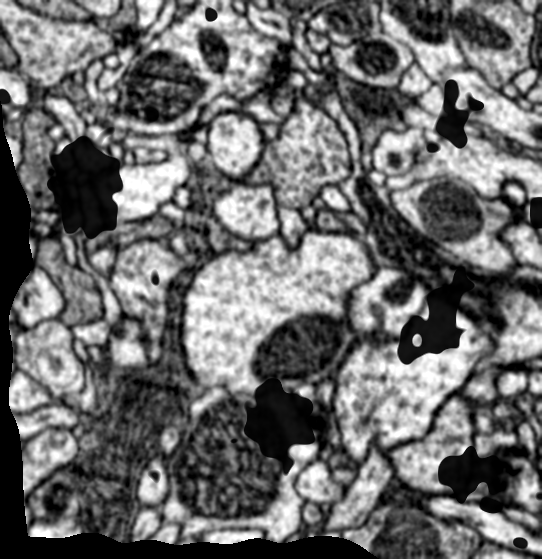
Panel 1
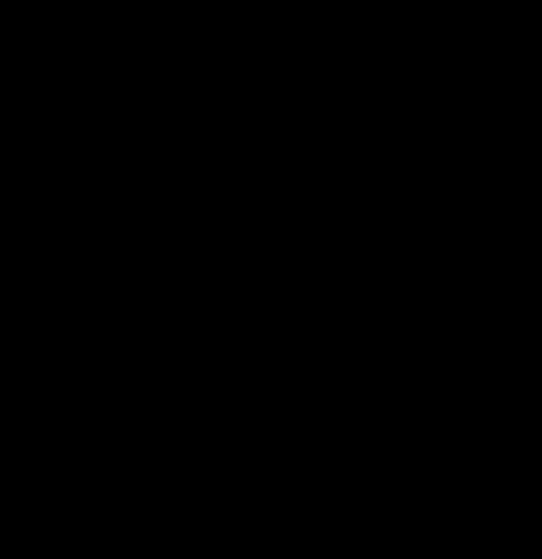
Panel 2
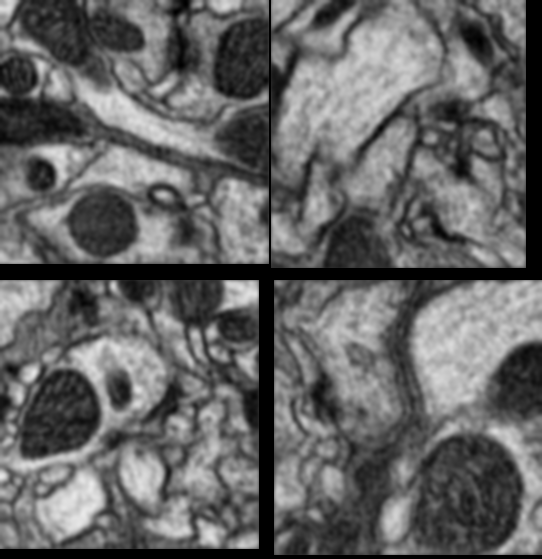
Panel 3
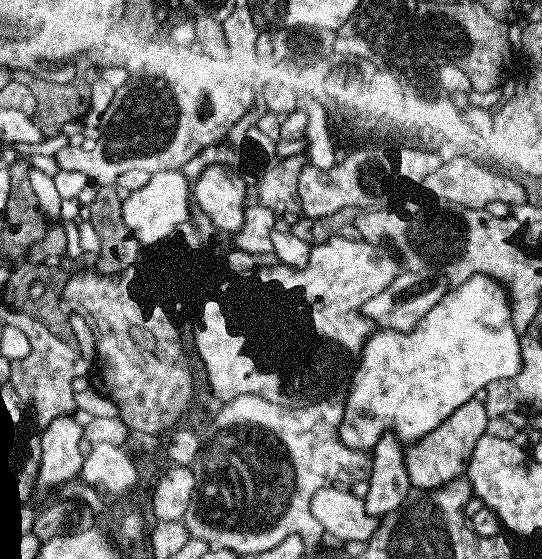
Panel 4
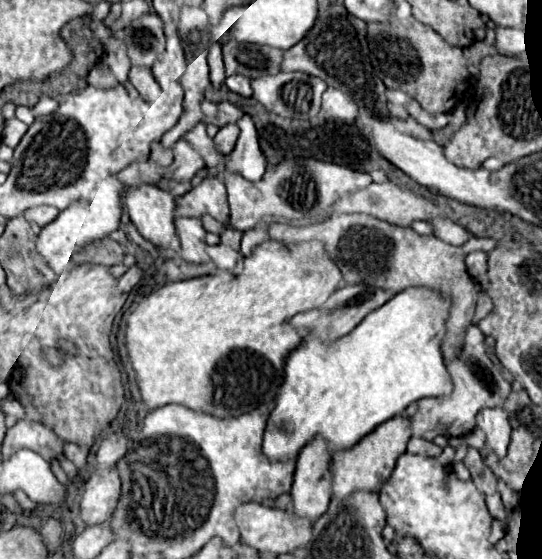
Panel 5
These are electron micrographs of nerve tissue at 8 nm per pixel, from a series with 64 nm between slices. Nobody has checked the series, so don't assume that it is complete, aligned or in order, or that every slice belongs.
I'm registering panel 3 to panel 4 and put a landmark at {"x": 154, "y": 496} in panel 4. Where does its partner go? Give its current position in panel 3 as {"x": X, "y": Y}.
{"x": 382, "y": 513}

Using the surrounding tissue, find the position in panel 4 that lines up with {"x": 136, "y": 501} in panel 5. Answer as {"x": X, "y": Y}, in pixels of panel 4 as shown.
{"x": 218, "y": 492}

